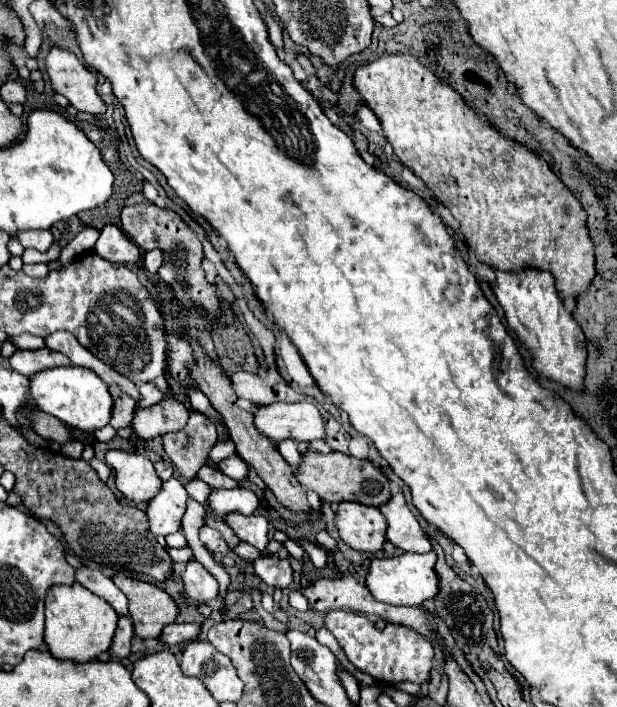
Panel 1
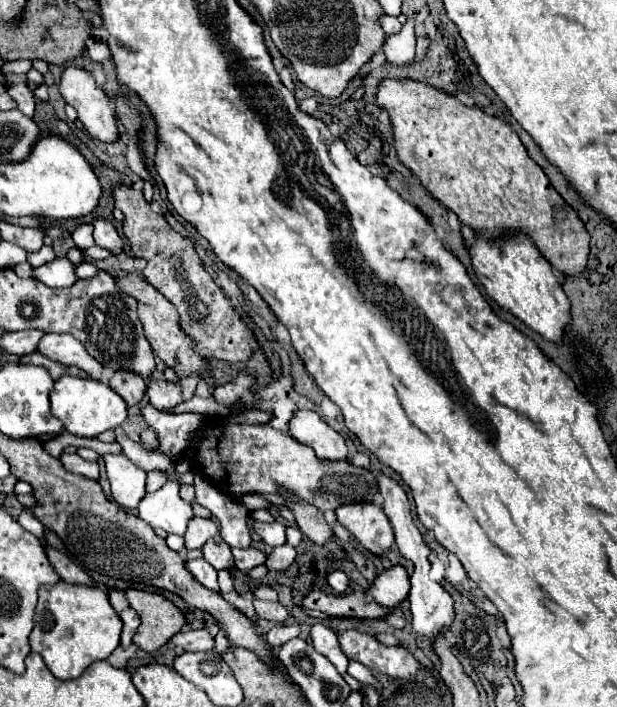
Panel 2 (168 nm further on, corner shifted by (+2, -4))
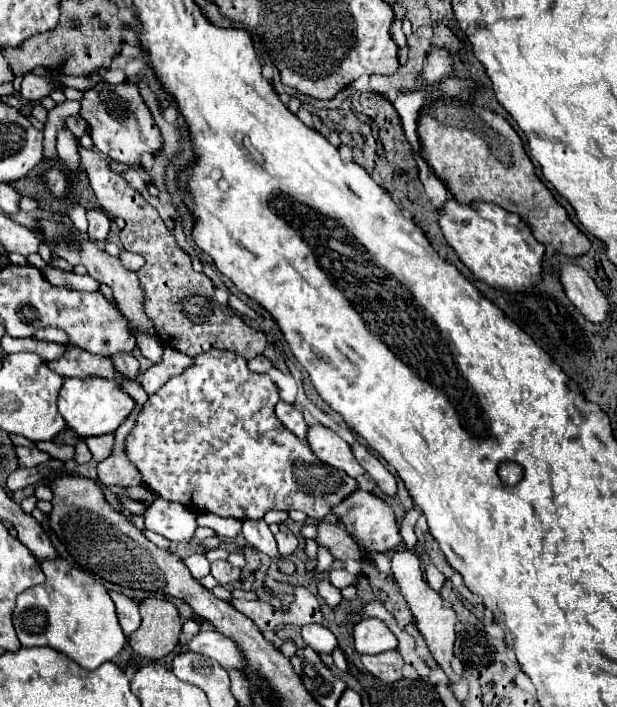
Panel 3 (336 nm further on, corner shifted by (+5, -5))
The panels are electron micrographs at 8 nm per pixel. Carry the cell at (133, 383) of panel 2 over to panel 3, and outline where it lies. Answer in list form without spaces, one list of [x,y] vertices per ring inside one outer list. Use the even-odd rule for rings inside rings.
[[[116,353],[112,357],[112,361],[114,361],[114,367],[122,373],[122,377],[136,381],[136,377],[140,373],[140,363],[136,361],[136,357],[132,353]]]

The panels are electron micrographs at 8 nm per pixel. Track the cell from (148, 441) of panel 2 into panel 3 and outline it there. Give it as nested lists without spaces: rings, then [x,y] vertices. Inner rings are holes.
[[[212,349],[212,351],[202,353],[200,357],[196,357],[194,367],[190,367],[188,371],[184,371],[182,377],[170,379],[158,393],[154,393],[154,395],[148,397],[148,401],[146,401],[146,405],[144,405],[138,421],[136,421],[136,427],[132,429],[132,433],[126,439],[126,455],[138,467],[138,471],[142,473],[146,485],[154,493],[158,493],[160,497],[164,497],[168,501],[182,501],[192,511],[210,511],[210,513],[216,513],[216,515],[222,515],[222,517],[234,517],[234,519],[244,521],[244,519],[264,517],[264,513],[270,511],[270,509],[280,509],[280,511],[298,509],[298,511],[304,511],[310,519],[320,521],[322,517],[326,517],[332,511],[332,507],[336,507],[338,503],[342,503],[344,497],[348,497],[350,493],[354,493],[358,489],[358,481],[352,479],[352,477],[348,477],[344,471],[338,471],[338,469],[334,469],[330,465],[324,465],[310,451],[310,447],[302,439],[294,437],[294,433],[290,433],[278,421],[278,417],[274,415],[274,405],[276,403],[278,403],[278,389],[276,389],[274,381],[268,375],[258,375],[258,373],[248,371],[244,357]]]

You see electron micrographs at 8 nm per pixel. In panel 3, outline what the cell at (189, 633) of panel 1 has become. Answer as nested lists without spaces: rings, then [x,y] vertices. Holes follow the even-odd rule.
[[[200,631],[186,645],[188,645],[188,651],[202,653],[202,655],[206,655],[210,659],[216,659],[226,671],[244,667],[242,665],[244,659],[238,653],[236,643],[232,643],[230,639],[226,639],[218,631]]]

